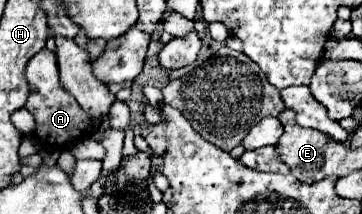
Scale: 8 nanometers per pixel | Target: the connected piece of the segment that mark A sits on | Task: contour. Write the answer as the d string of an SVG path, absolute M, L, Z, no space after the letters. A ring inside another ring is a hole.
M42 49L40 53L36 53L28 65L28 85L30 85L30 95L28 95L28 103L26 109L34 115L36 119L36 139L44 145L44 147L66 147L68 143L72 143L74 139L80 137L88 137L90 129L92 129L92 119L88 119L88 113L76 103L76 99L64 91L64 87L58 83L58 65L56 65L56 57L52 51Z

